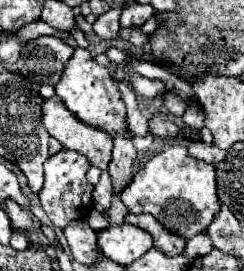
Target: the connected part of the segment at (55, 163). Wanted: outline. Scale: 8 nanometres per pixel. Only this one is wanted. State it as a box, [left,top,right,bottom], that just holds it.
[39,149,93,229]

